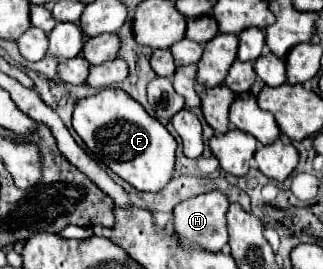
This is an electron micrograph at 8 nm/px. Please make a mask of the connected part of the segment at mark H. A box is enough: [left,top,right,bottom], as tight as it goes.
[174,192,228,252]

